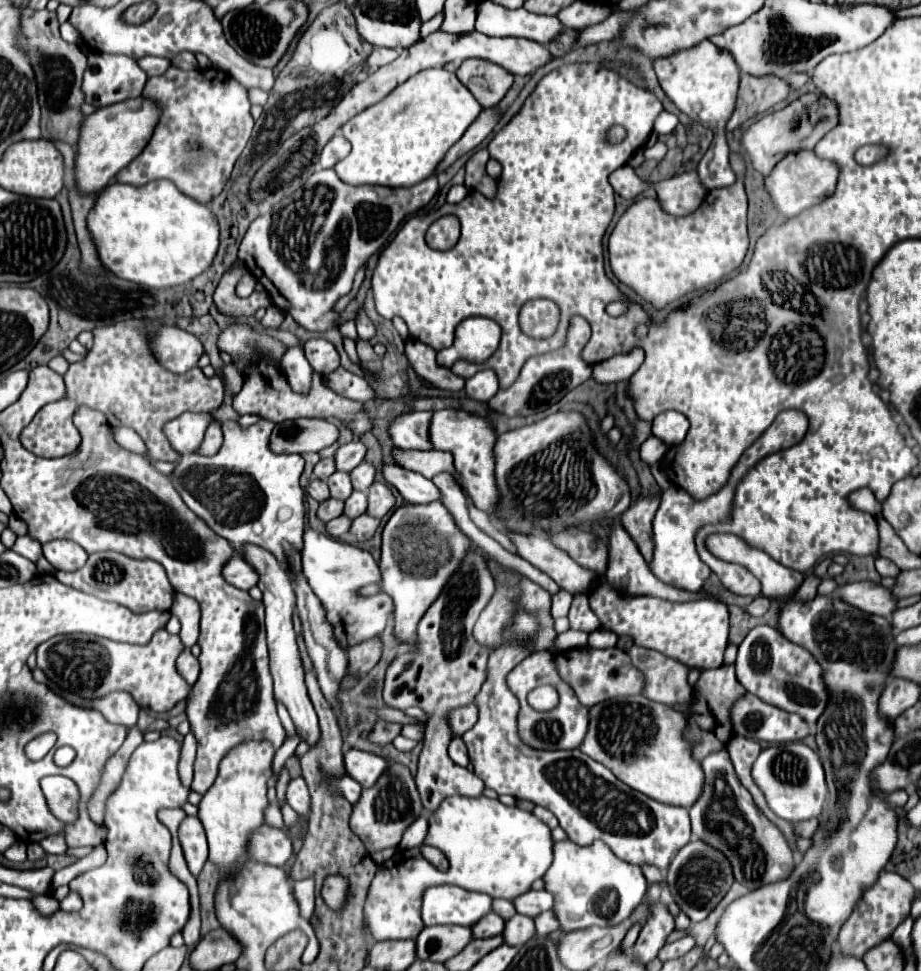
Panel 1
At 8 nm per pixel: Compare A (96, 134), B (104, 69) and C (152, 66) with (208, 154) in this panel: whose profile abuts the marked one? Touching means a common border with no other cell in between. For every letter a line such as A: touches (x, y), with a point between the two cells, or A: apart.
A: touches (149, 135)
B: touches (144, 86)
C: touches (161, 73)

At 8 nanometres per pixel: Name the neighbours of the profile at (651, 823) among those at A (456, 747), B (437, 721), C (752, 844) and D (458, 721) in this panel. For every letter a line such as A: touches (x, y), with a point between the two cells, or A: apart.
A: touches (467, 749)
B: touches (484, 678)
C: touches (690, 823)
D: touches (476, 720)

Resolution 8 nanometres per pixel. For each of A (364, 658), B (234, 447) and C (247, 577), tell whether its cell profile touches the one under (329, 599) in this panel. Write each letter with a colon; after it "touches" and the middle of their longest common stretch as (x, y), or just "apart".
A: touches (362, 641)
B: touches (303, 541)
C: apart

